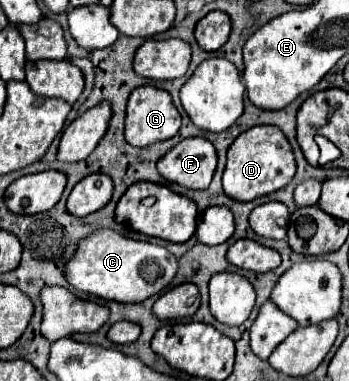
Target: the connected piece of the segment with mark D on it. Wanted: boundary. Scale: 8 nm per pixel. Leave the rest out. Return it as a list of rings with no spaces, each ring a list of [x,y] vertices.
[[[258,125],[240,133],[228,149],[228,163],[224,169],[224,191],[236,201],[252,201],[262,195],[270,195],[292,181],[296,173],[296,161],[292,147],[284,133],[274,125]]]

